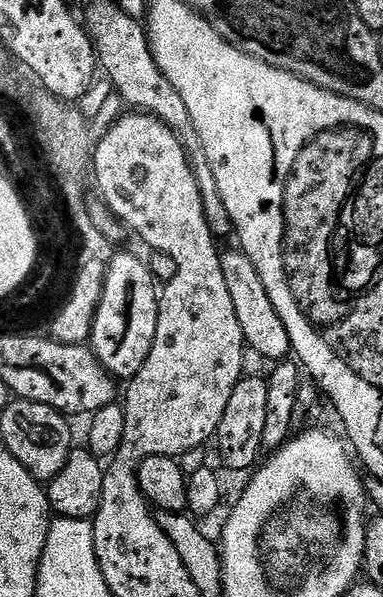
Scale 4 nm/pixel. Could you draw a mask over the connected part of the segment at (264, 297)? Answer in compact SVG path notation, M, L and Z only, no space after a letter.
M241 248L225 250L222 253L224 280L232 298L232 308L236 311L236 319L240 323L240 331L244 335L247 346L256 348L267 362L277 363L291 356L288 330L285 329L280 315L276 315L276 307L272 307L272 299L268 299L268 291L264 291L264 283L252 267L252 259L248 259Z

